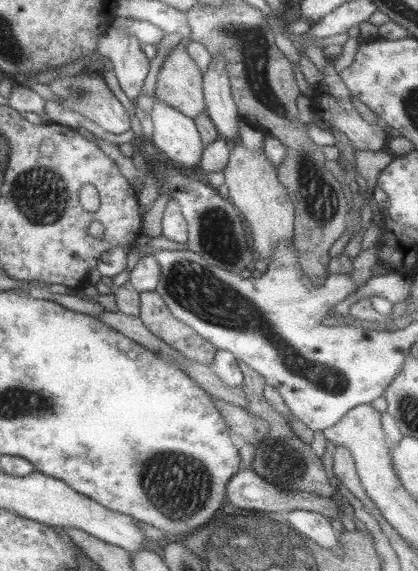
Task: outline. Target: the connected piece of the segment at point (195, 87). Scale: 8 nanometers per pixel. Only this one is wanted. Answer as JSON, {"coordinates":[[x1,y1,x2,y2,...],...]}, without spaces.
{"coordinates":[[179,43,160,67,153,97,170,108,196,119,206,111,203,73]]}

